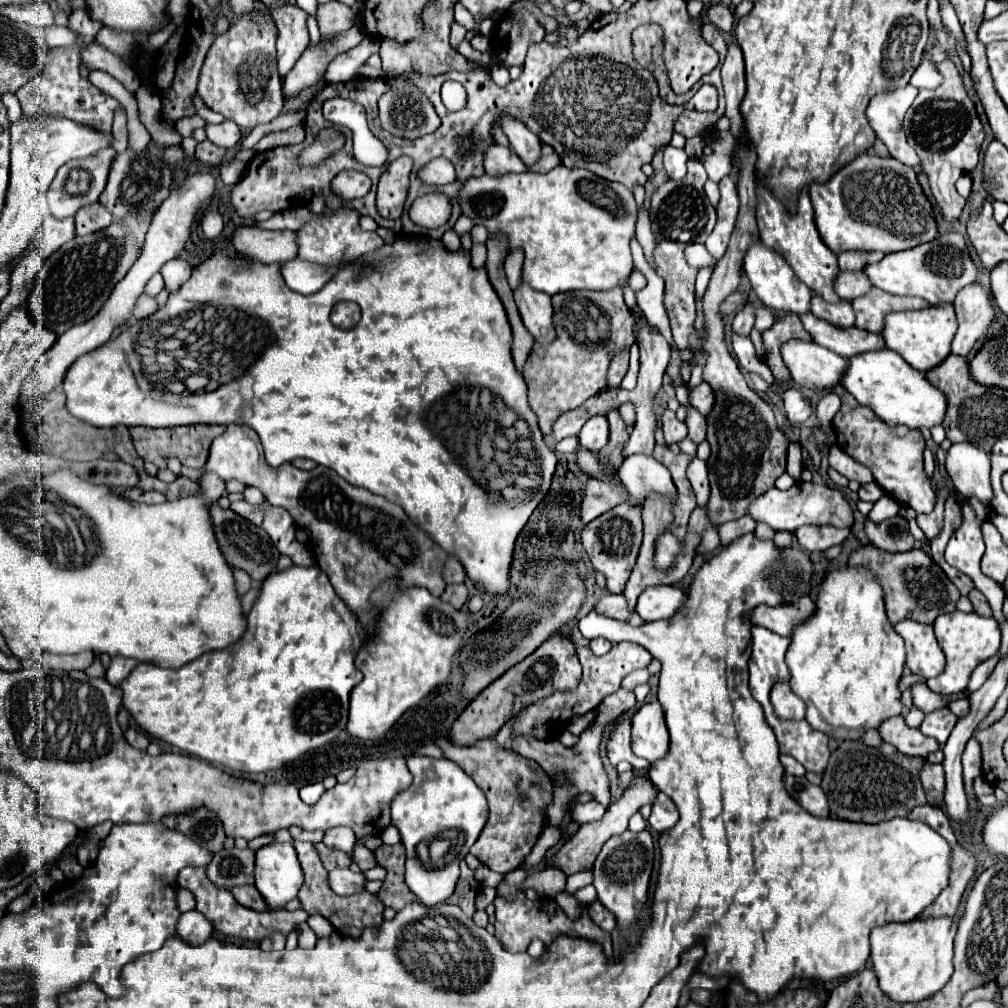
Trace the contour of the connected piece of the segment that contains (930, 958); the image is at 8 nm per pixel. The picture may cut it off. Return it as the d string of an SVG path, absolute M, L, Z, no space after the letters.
M950 916L940 918L916 918L910 922L892 922L876 926L870 934L872 964L878 974L880 988L896 1002L918 1002L950 980L954 972L954 936L958 932L956 920Z

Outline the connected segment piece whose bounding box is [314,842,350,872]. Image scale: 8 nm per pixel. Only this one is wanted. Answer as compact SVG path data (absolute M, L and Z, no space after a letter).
M322 842L316 844L314 848L318 850L320 860L322 860L322 864L324 864L324 868L326 868L328 872L334 870L334 868L348 868L348 866L350 866L350 856L348 856L348 854L340 852L340 850L334 850L334 848L328 848L328 846L324 846Z

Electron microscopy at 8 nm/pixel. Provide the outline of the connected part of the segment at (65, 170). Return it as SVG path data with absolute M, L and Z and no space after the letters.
M108 148L108 150L98 152L96 156L90 156L90 158L84 158L84 160L72 160L72 162L64 164L58 170L58 174L56 174L56 178L54 178L54 182L50 184L50 190L48 190L48 204L50 204L52 216L56 216L56 218L74 216L82 206L98 202L98 196L102 194L102 190L106 186L108 170L110 170L114 156L116 156L116 150Z

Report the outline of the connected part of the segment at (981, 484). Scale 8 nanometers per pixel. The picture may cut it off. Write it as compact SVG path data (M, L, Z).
M960 442L952 444L946 456L946 470L956 492L964 498L978 498L990 508L992 488L990 488L990 452L976 444Z

